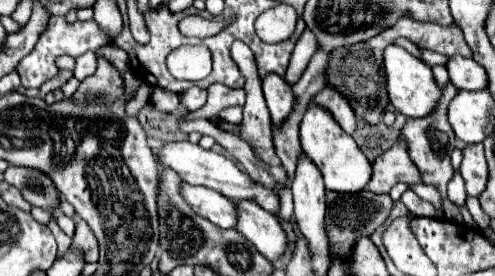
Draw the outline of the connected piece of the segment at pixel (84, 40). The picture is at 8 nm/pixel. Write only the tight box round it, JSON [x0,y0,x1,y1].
[17,16,108,88]

